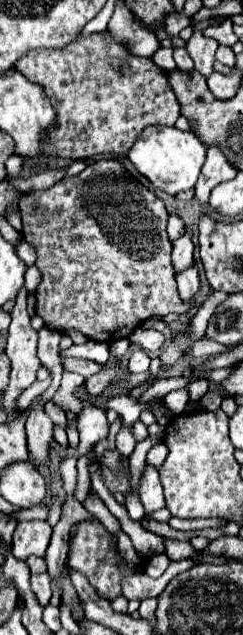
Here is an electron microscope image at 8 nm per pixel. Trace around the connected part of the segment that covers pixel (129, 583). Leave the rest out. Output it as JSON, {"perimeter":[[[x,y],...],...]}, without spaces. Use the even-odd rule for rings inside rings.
{"perimeter":[[[186,559],[186,561],[176,561],[176,563],[170,563],[168,565],[168,569],[166,569],[166,573],[162,575],[162,577],[158,577],[158,579],[152,579],[152,577],[148,577],[146,573],[124,573],[126,577],[122,579],[122,595],[128,599],[128,601],[132,601],[132,599],[138,599],[138,601],[144,601],[144,599],[148,599],[148,597],[158,597],[164,589],[166,589],[166,585],[178,575],[178,573],[182,573],[182,571],[186,571],[186,569],[190,569],[190,567],[194,567],[196,565],[196,561],[190,561],[190,559]]]}

